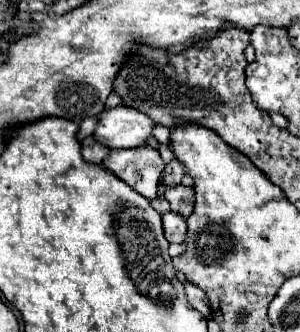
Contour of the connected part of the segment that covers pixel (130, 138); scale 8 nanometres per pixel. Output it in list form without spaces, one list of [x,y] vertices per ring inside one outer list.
[[[120,104],[98,114],[98,126],[92,136],[108,148],[136,148],[146,144],[152,128],[154,122],[146,114]]]

